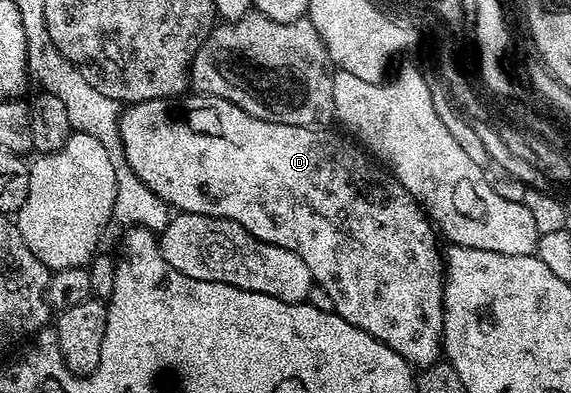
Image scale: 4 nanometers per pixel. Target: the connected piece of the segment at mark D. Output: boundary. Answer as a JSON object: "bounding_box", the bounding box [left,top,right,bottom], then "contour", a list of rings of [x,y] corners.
{"bounding_box":[118,92,444,368],"contour":[[[194,92],[191,95],[191,98],[178,96],[173,100],[157,98],[147,102],[136,102],[127,105],[121,111],[118,119],[118,135],[122,141],[120,154],[126,159],[132,172],[136,172],[136,176],[148,186],[152,193],[163,198],[167,206],[175,211],[184,214],[207,214],[213,218],[227,218],[240,224],[247,232],[262,242],[296,252],[296,256],[300,256],[300,260],[304,260],[304,264],[308,264],[308,272],[314,277],[314,285],[324,288],[324,292],[328,292],[328,296],[332,296],[334,313],[339,314],[344,320],[348,320],[348,324],[368,332],[368,336],[380,340],[388,348],[392,348],[404,361],[409,362],[411,367],[425,368],[439,361],[444,350],[442,344],[444,254],[440,246],[438,250],[439,239],[436,237],[435,227],[416,199],[393,177],[387,176],[385,173],[382,175],[377,170],[379,167],[357,145],[354,145],[355,147],[349,146],[344,139],[329,134],[331,132],[329,129],[276,124],[268,120],[260,120],[256,116],[244,112],[236,104],[232,104],[228,100],[218,99],[211,94]]]}

